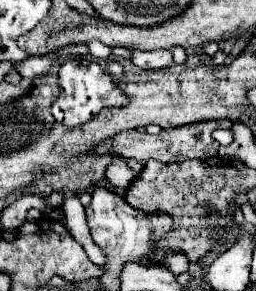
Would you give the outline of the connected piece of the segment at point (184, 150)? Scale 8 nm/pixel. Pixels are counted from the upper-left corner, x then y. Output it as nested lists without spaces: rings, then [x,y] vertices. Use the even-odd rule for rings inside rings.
[[[211,120],[211,122],[197,122],[197,124],[185,124],[179,128],[171,128],[171,130],[161,130],[161,134],[153,136],[147,134],[145,130],[127,130],[127,132],[119,132],[117,136],[113,136],[111,140],[103,140],[97,148],[95,148],[95,156],[105,156],[105,154],[117,154],[125,160],[137,160],[141,164],[149,162],[149,160],[157,160],[161,164],[173,164],[177,162],[177,158],[211,158],[215,156],[219,142],[211,136],[213,130],[217,128],[231,128],[233,122],[231,120]]]

